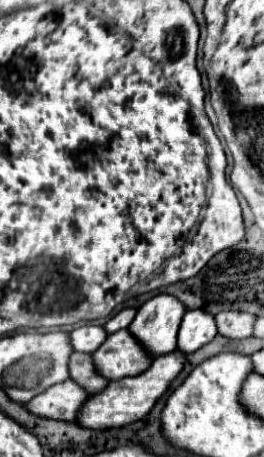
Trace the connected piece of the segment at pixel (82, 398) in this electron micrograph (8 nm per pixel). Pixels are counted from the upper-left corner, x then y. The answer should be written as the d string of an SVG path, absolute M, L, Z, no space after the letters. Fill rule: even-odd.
M67 380L67 382L51 386L43 394L39 394L31 402L27 402L25 406L35 416L73 422L77 418L81 406L89 398L91 398L91 394L87 394L87 390L83 390L83 386L79 386L75 380Z

